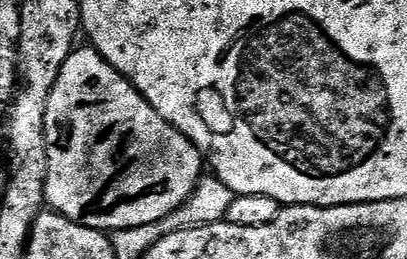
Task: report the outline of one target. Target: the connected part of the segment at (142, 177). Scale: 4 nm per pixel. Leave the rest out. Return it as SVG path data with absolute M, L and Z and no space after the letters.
M75 48L70 51L68 60L64 60L64 68L60 68L60 76L48 96L48 108L44 120L46 151L48 152L48 176L44 184L46 206L53 213L63 214L68 220L72 220L76 224L103 232L140 228L144 224L156 224L167 218L172 212L179 210L194 195L194 189L198 187L198 183L204 177L202 154L179 130L172 124L168 124L168 120L164 120L164 116L160 116L160 112L156 112L156 108L152 108L152 104L148 104L146 97L120 71L112 68L112 64L108 64L108 60L104 60L98 50L85 49Z

